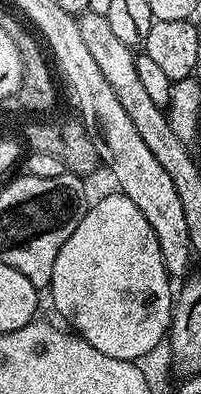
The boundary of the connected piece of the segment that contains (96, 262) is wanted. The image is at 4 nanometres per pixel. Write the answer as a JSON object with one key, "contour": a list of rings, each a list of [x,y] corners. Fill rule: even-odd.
{"contour":[[[122,192],[109,196],[92,205],[83,215],[81,224],[73,228],[73,236],[61,244],[57,260],[53,264],[53,280],[49,287],[55,310],[71,322],[70,329],[83,338],[97,352],[113,356],[117,360],[135,362],[143,360],[150,350],[155,350],[164,341],[172,322],[173,285],[163,266],[161,248],[157,236],[145,216]]]}

